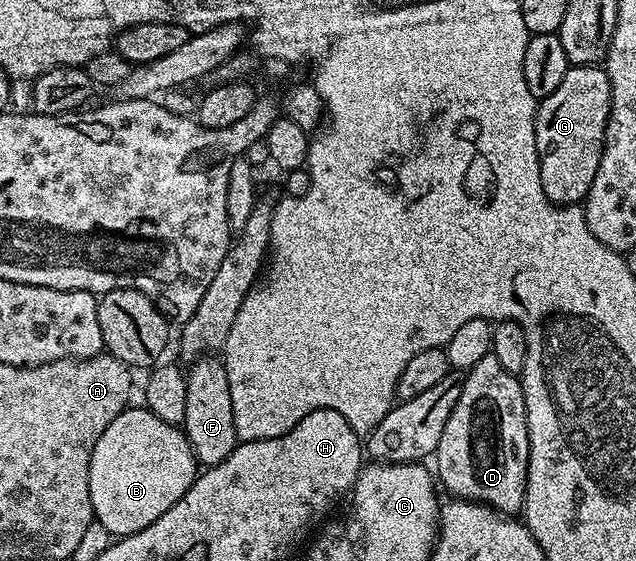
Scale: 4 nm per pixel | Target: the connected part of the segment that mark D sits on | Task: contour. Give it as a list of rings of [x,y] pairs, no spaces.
[[[492,352],[464,375],[451,420],[447,420],[443,436],[439,436],[435,461],[436,477],[452,497],[482,502],[500,514],[522,513],[529,471],[525,397],[520,377],[507,372]]]

